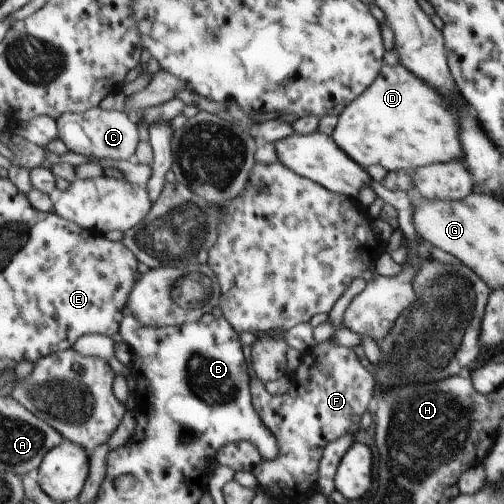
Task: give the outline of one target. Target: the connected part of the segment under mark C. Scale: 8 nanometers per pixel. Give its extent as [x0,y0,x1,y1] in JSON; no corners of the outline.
[57,108,141,160]

